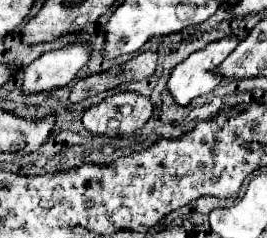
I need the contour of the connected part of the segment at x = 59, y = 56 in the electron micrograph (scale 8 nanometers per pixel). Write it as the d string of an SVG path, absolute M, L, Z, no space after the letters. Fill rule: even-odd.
M69 44L65 48L45 52L23 70L21 92L31 96L63 88L75 78L75 74L85 66L89 58L89 44Z

